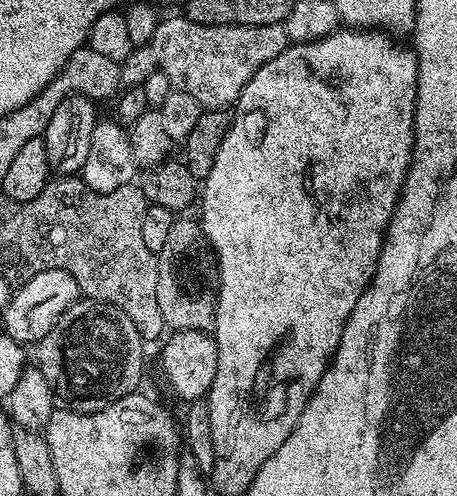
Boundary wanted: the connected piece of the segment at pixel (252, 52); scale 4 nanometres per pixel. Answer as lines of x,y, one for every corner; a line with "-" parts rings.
184,16
160,20
152,38
142,46
133,47
131,53
124,58
120,67
120,80
125,87
139,86
152,72
161,70
172,82
173,87
182,92
190,92
194,100
202,108
222,110
231,107
240,99
242,88
274,56
278,56
289,46
288,37
283,25
273,26
238,26
238,25
208,25
192,23

